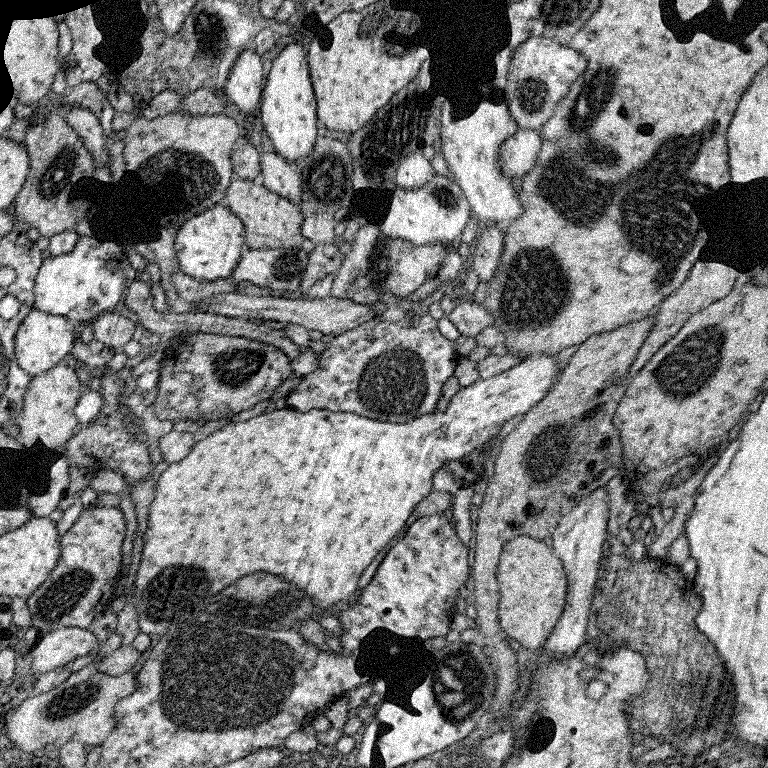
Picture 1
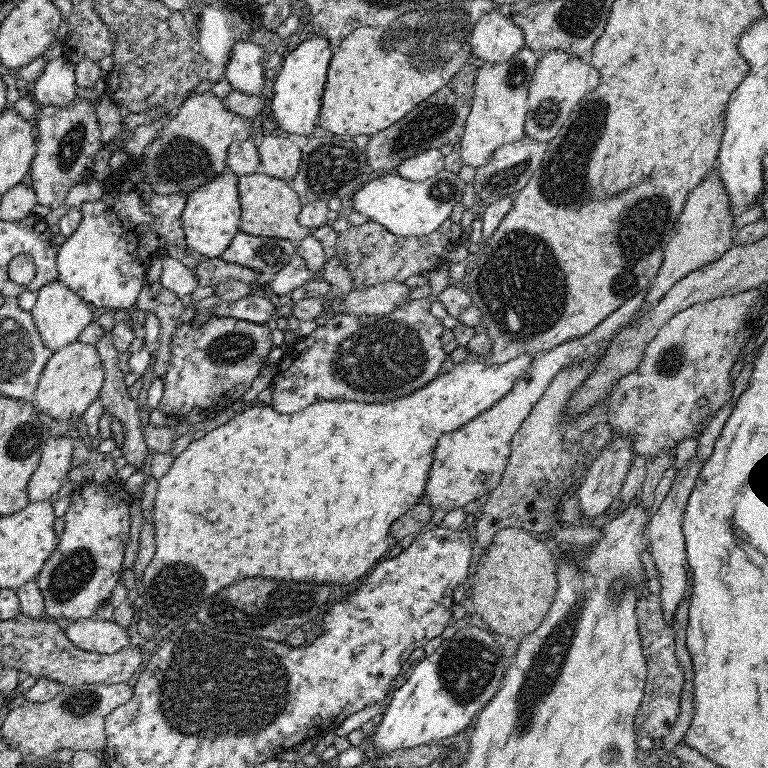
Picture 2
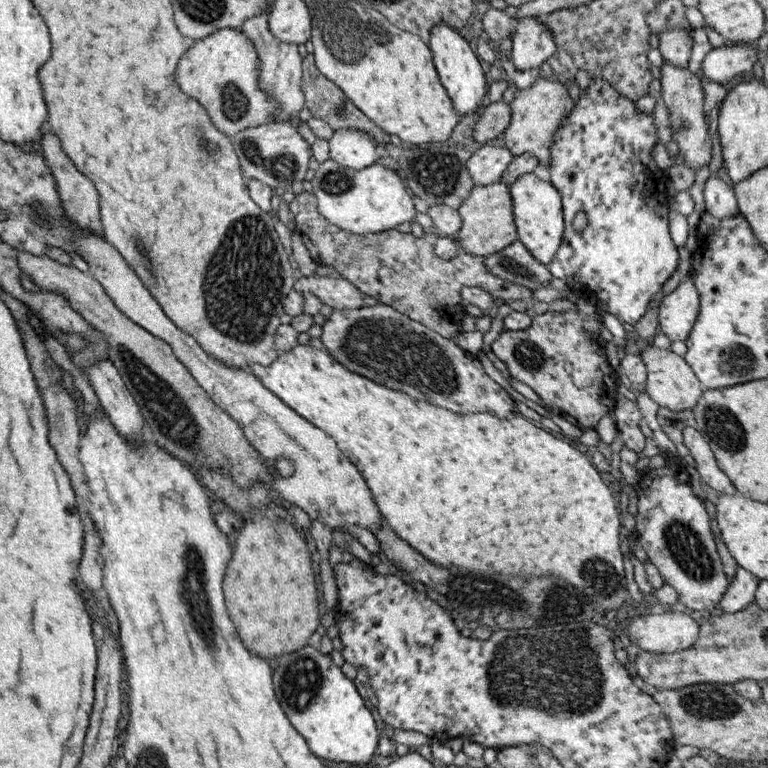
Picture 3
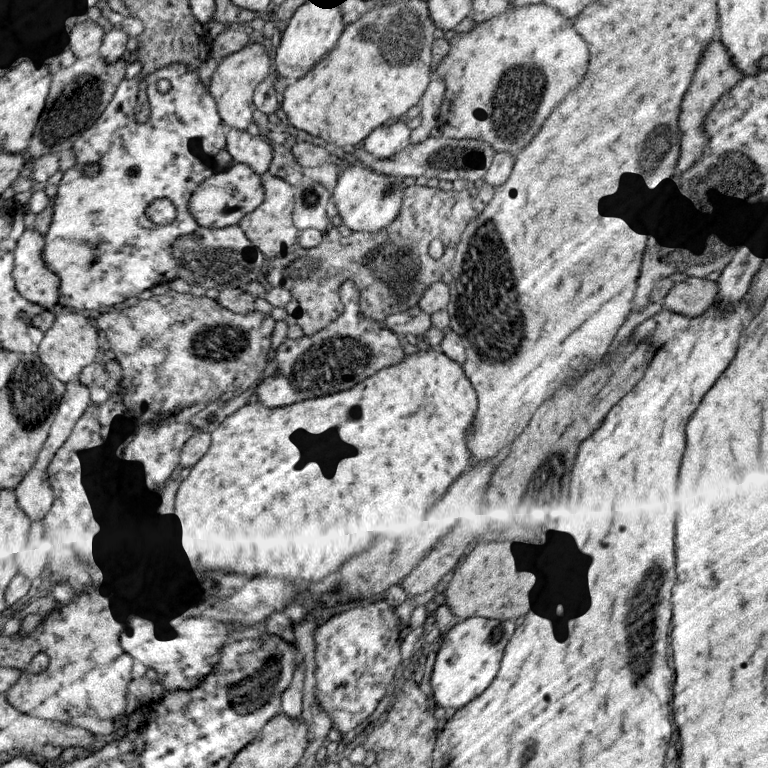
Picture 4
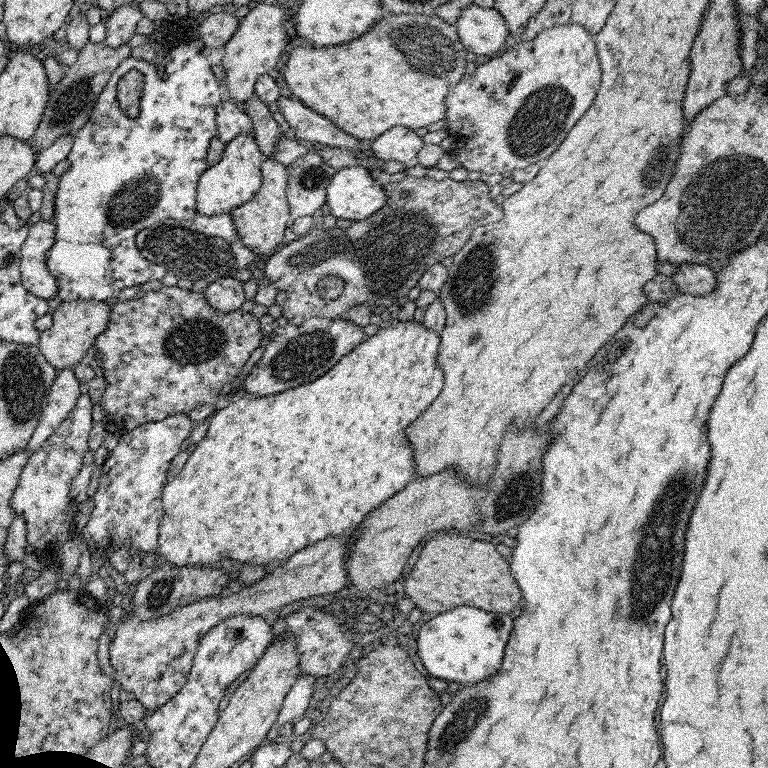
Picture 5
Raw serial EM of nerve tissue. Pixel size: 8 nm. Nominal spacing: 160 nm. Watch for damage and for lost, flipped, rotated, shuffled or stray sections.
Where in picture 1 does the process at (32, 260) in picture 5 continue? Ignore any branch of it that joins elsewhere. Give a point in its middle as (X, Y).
(42, 340)

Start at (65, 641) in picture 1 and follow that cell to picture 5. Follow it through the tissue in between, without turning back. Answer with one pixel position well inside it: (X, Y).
(169, 646)

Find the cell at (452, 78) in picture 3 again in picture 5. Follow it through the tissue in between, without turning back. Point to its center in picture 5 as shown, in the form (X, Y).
(344, 3)

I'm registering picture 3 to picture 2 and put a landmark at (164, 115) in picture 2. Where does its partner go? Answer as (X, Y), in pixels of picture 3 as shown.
(595, 118)

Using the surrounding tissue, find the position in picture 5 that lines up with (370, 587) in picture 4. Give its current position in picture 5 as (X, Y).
(337, 570)

